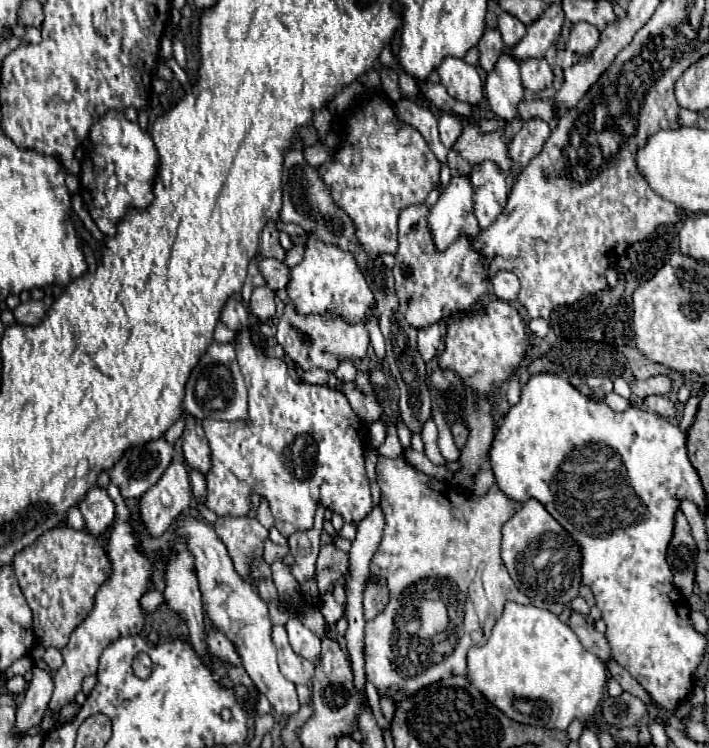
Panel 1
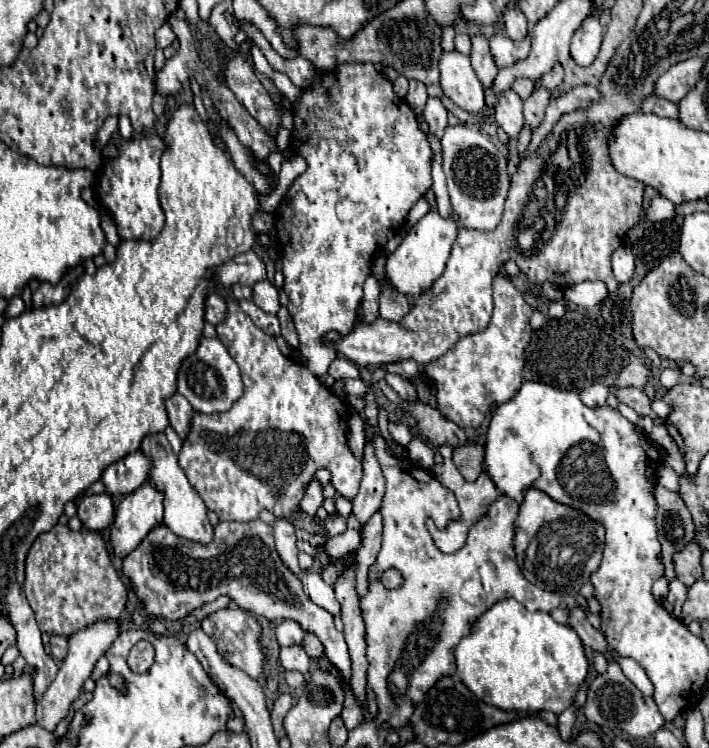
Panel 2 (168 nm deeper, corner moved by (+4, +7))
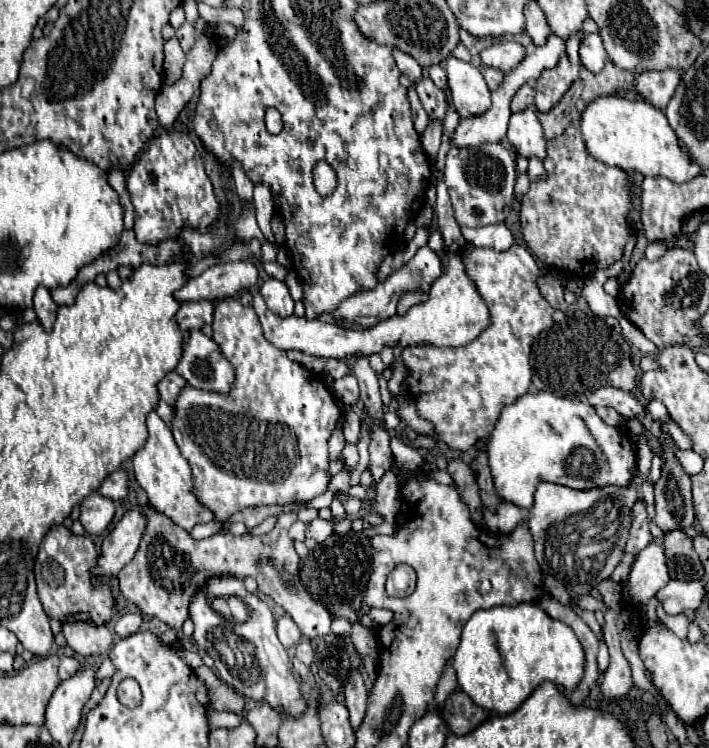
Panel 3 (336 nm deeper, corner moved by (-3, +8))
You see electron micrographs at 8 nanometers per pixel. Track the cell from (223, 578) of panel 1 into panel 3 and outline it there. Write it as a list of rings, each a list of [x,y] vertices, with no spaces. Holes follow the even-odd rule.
[[[150,411],[146,415],[146,427],[148,427],[148,439],[144,447],[140,447],[132,455],[132,469],[136,475],[136,481],[142,485],[142,489],[148,493],[150,503],[166,513],[176,525],[190,531],[196,523],[212,521],[214,513],[206,507],[202,507],[192,493],[192,471],[188,467],[188,461],[182,457],[180,449],[176,447],[176,441],[172,437],[170,427],[156,415],[156,411]]]

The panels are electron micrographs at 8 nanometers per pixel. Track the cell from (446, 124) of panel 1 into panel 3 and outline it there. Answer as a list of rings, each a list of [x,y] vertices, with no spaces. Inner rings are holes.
[[[422,77],[416,85],[414,85],[418,97],[420,97],[420,103],[424,107],[424,111],[432,117],[432,119],[438,119],[442,121],[444,119],[444,113],[446,113],[446,95],[442,89],[438,89],[430,77]]]

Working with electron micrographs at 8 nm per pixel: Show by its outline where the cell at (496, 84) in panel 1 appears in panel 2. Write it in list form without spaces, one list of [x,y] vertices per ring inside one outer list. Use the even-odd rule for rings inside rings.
[[[509,88],[499,96],[499,102],[495,106],[495,118],[497,124],[507,132],[507,136],[515,140],[523,128],[523,100],[517,96],[517,92]]]

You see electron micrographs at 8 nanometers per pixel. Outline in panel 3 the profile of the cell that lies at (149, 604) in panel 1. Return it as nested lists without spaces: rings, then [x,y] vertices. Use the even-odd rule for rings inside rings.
[[[64,525],[52,527],[48,531],[48,539],[42,541],[34,573],[36,573],[36,585],[38,585],[38,597],[44,605],[44,611],[48,617],[58,619],[62,623],[68,621],[88,621],[96,625],[104,625],[114,615],[114,597],[110,591],[110,583],[104,579],[98,583],[98,587],[92,585],[90,569],[96,563],[96,547],[88,535],[72,535]],[[48,541],[56,541],[56,549],[48,551]]]

